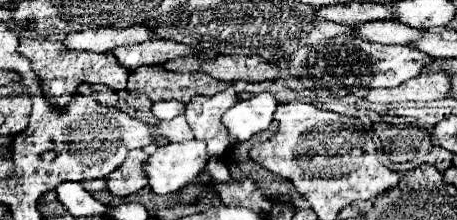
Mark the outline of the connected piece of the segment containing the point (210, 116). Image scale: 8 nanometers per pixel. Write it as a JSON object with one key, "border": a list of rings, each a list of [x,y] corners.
{"border":[[[233,87],[211,97],[195,95],[195,99],[187,103],[187,111],[185,111],[187,123],[193,129],[195,139],[203,139],[207,143],[209,155],[223,153],[227,149],[229,131],[227,127],[223,127],[221,117],[235,103],[237,103],[237,93]]]}

